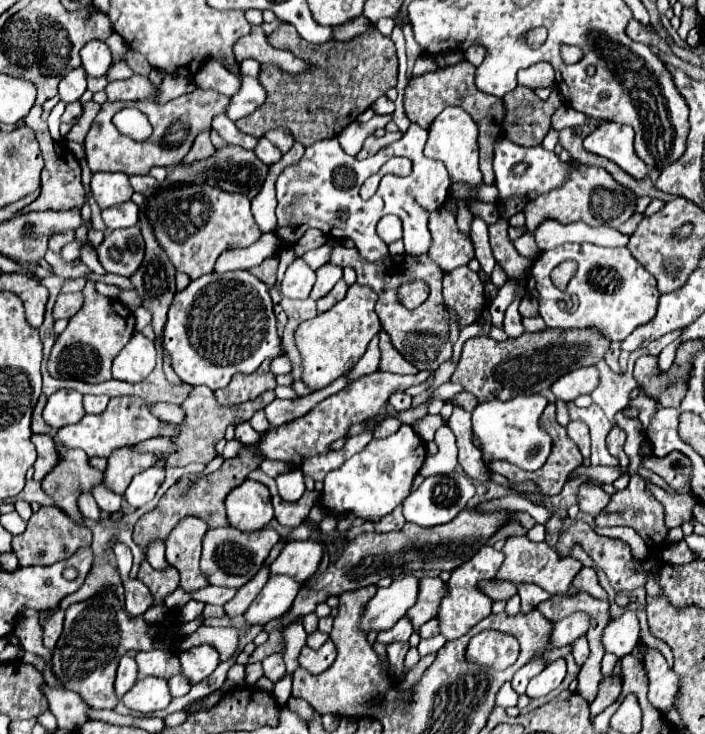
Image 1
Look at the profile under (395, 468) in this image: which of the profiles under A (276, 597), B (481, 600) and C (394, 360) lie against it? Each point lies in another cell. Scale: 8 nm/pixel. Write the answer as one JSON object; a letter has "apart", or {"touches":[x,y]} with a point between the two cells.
{"A":"apart","B":"apart","C":"apart"}

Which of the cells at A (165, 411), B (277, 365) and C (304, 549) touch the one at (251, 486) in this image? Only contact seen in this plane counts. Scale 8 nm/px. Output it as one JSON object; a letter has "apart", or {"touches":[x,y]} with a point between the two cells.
{"A":"apart","B":"apart","C":"apart"}

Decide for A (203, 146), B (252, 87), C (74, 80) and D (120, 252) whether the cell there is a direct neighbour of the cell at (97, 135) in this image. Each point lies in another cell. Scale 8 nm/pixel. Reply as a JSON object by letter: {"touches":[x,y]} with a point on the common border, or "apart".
{"A":{"touches":[192,144]},"B":{"touches":[229,104]},"C":"apart","D":"apart"}

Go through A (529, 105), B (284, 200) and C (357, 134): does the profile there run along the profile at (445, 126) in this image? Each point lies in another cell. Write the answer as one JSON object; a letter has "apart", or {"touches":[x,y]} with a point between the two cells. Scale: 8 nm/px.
{"A":"apart","B":{"touches":[435,159]},"C":"apart"}

